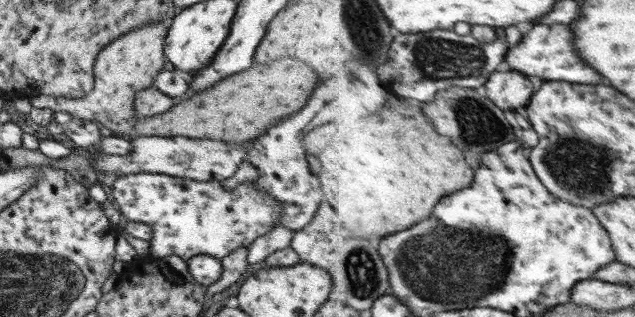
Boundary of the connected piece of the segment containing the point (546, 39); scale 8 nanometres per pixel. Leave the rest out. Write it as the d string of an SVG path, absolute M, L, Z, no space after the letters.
M536 25L524 39L510 49L506 55L508 65L514 71L526 73L528 77L536 75L546 81L570 81L570 83L600 83L602 75L588 67L574 47L574 33L568 25Z

